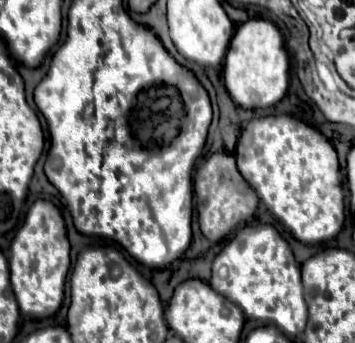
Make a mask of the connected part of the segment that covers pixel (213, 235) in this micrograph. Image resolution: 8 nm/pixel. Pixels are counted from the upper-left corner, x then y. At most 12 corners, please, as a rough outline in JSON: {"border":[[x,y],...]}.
{"border":[[235,157],[197,167],[199,227],[223,241],[259,207]]}

